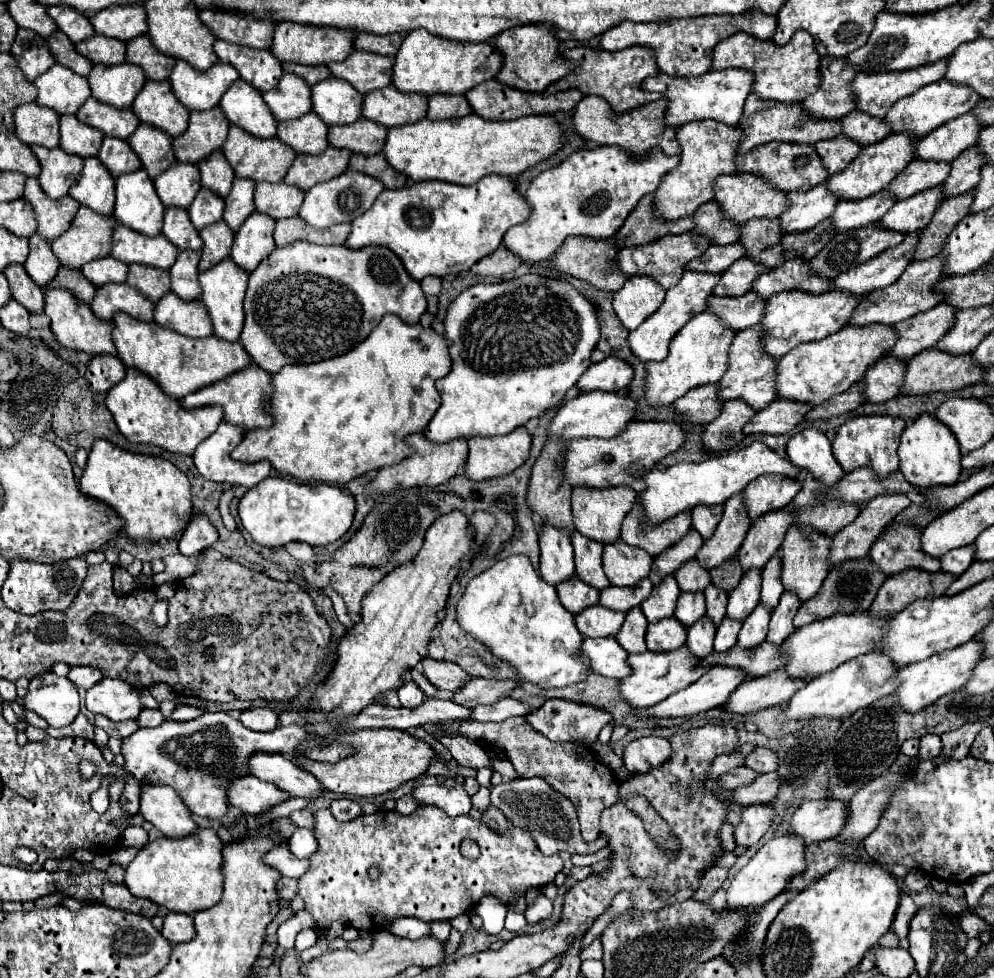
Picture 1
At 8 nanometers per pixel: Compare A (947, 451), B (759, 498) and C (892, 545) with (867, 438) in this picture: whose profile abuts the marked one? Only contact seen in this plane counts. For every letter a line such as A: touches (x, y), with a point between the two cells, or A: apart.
A: touches (897, 448)
B: apart
C: apart

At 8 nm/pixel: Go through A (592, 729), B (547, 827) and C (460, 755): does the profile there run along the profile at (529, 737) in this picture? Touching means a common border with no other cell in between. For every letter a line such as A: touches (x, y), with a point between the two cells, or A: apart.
A: touches (554, 741)
B: touches (567, 799)
C: touches (467, 739)

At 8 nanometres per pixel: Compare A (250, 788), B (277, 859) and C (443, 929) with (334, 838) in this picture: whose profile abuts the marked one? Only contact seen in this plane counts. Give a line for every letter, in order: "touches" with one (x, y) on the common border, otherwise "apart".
A: apart
B: touches (306, 871)
C: touches (439, 920)

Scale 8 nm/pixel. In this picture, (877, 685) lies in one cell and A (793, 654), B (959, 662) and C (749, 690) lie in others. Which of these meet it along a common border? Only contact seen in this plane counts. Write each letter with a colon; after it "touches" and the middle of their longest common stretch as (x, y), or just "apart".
A: touches (839, 665)
B: touches (898, 681)
C: touches (794, 693)

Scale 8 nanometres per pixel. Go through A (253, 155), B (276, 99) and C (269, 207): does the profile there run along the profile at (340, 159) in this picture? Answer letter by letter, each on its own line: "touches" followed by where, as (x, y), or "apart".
A: touches (289, 168)
B: apart
C: touches (293, 185)

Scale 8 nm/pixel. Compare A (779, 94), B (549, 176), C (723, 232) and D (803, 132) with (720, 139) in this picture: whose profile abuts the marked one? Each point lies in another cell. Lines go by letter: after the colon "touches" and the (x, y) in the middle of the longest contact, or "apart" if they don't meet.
A: apart
B: touches (665, 174)
C: touches (700, 205)
D: touches (739, 140)

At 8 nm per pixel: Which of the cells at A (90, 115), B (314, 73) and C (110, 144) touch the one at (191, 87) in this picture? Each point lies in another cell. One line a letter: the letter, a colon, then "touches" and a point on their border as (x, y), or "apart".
A: apart
B: apart
C: apart

